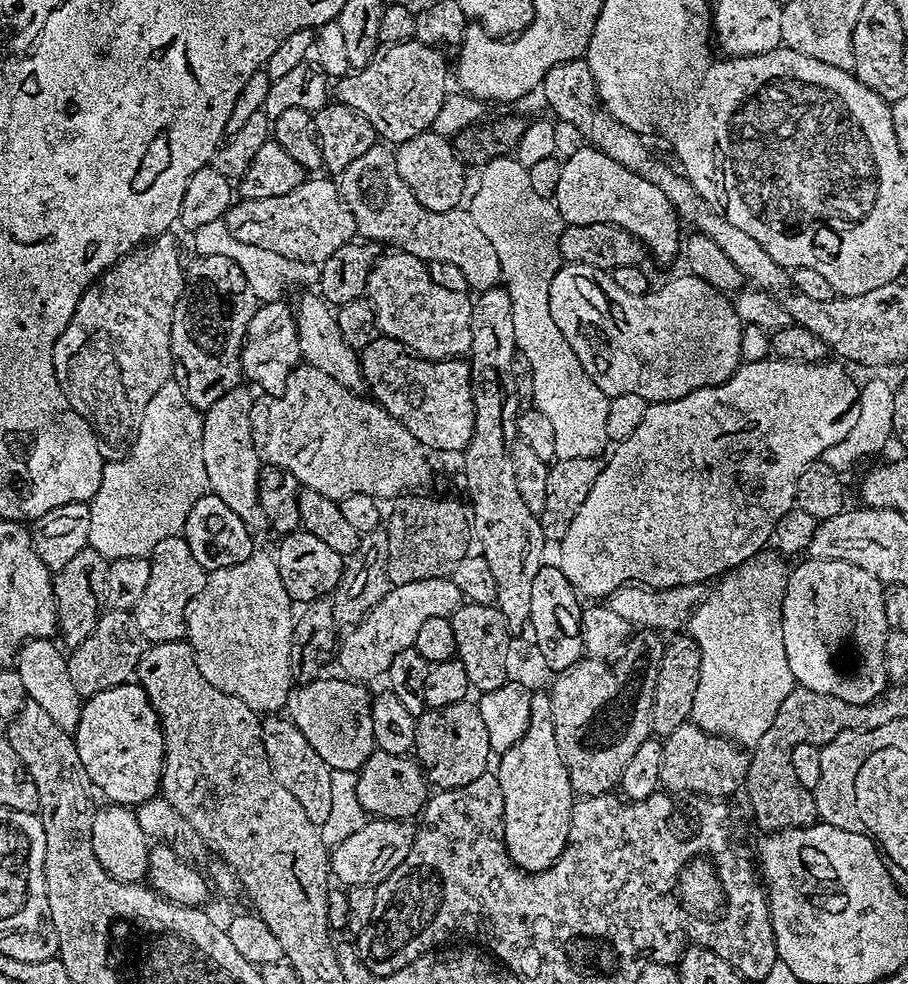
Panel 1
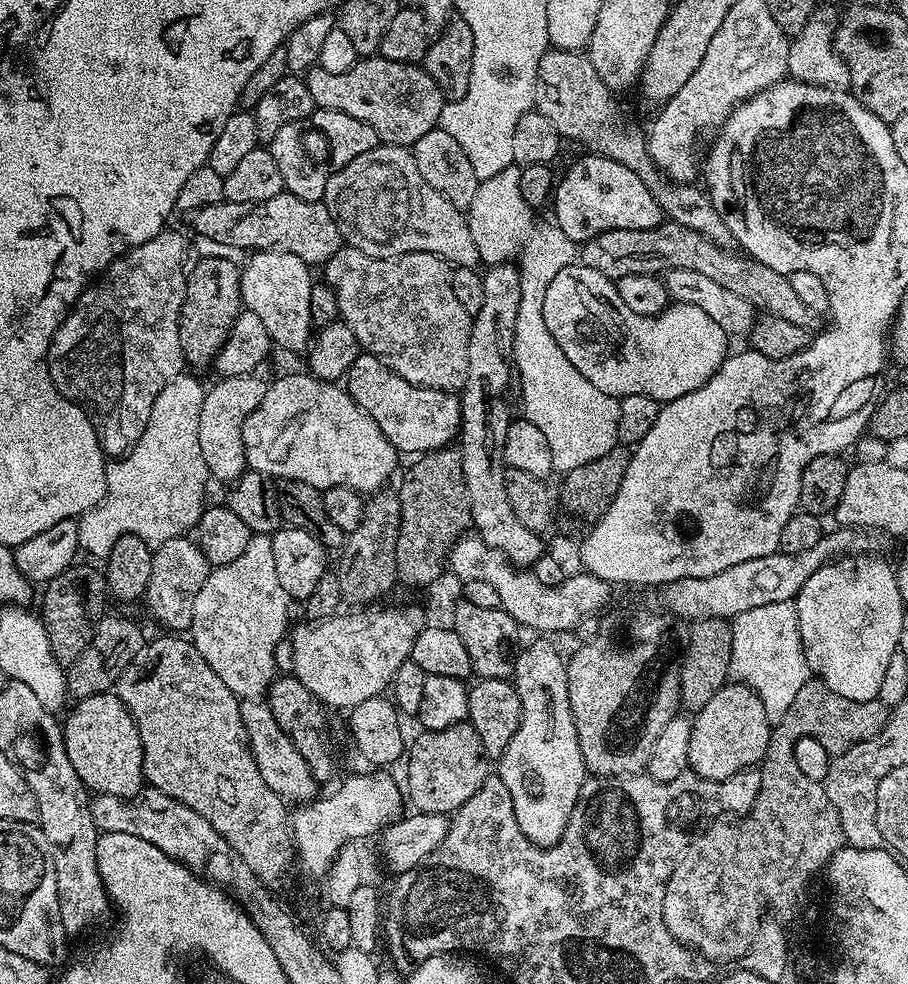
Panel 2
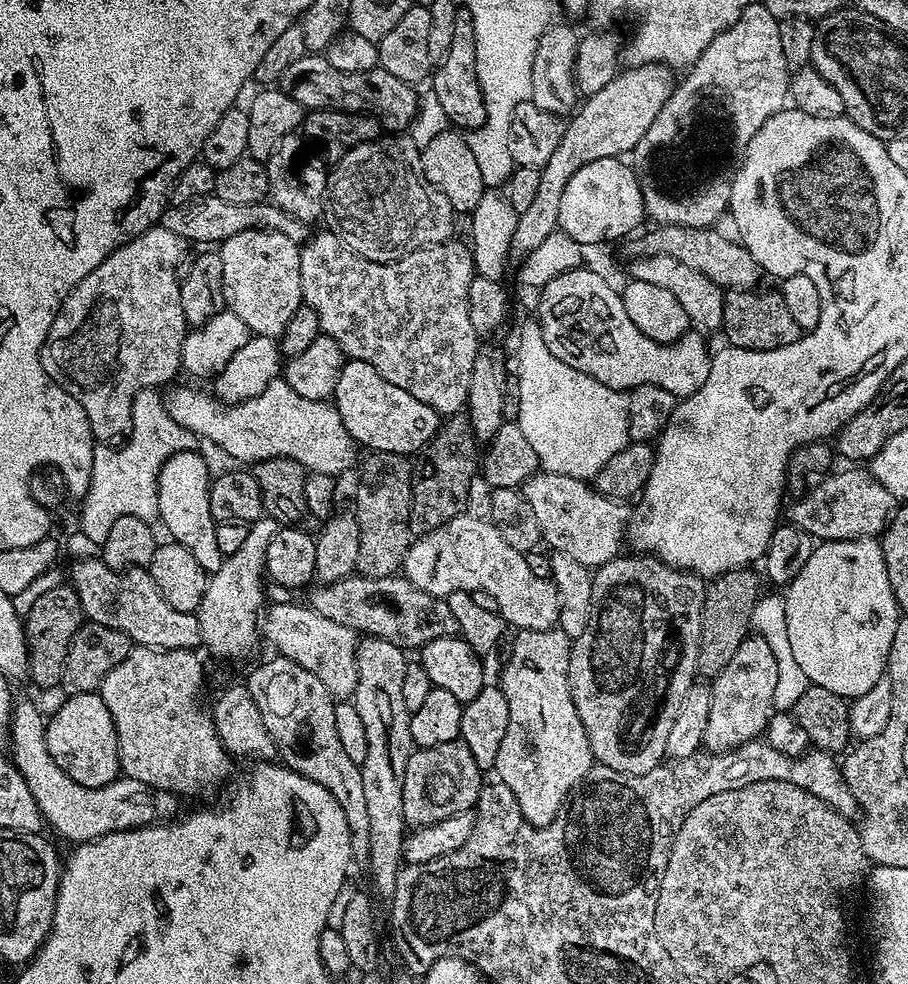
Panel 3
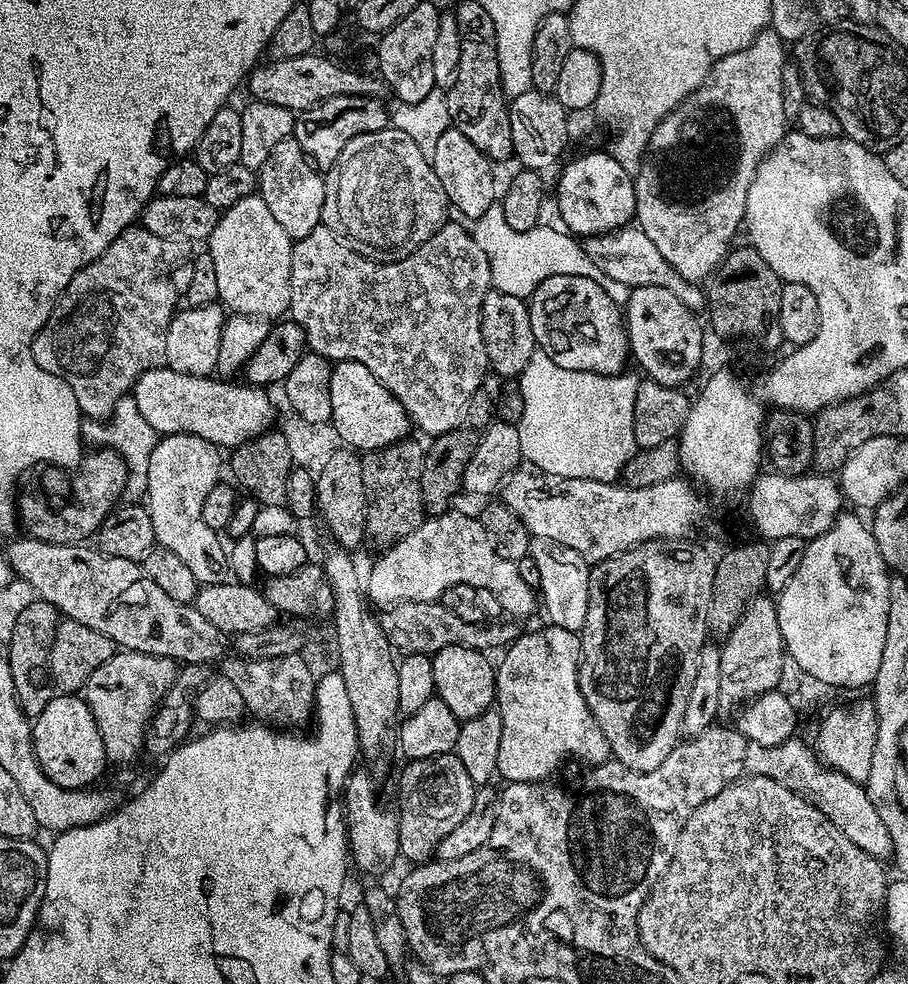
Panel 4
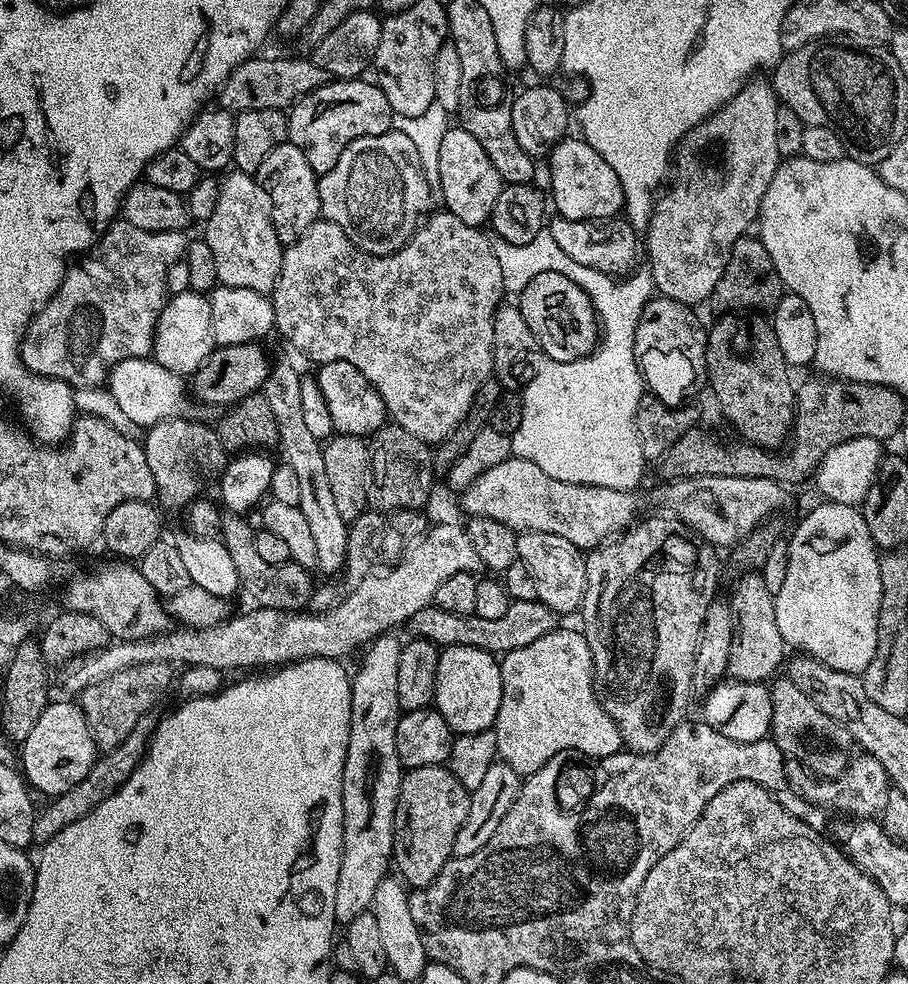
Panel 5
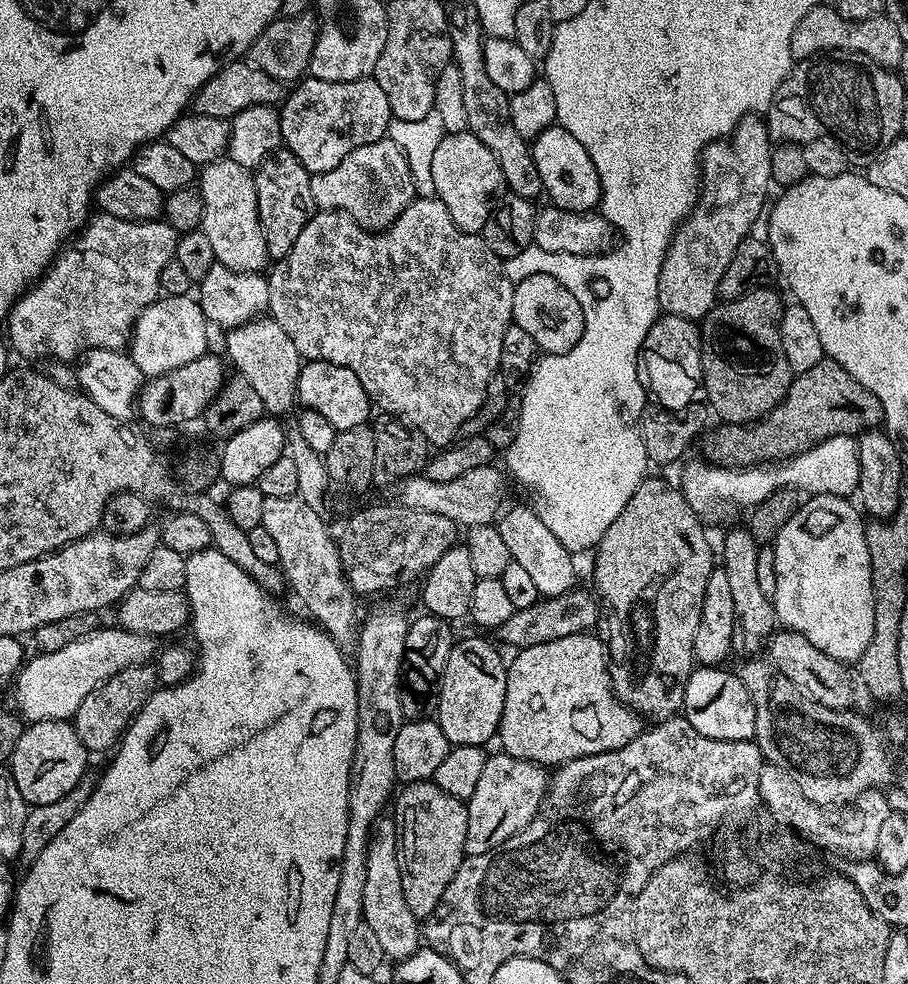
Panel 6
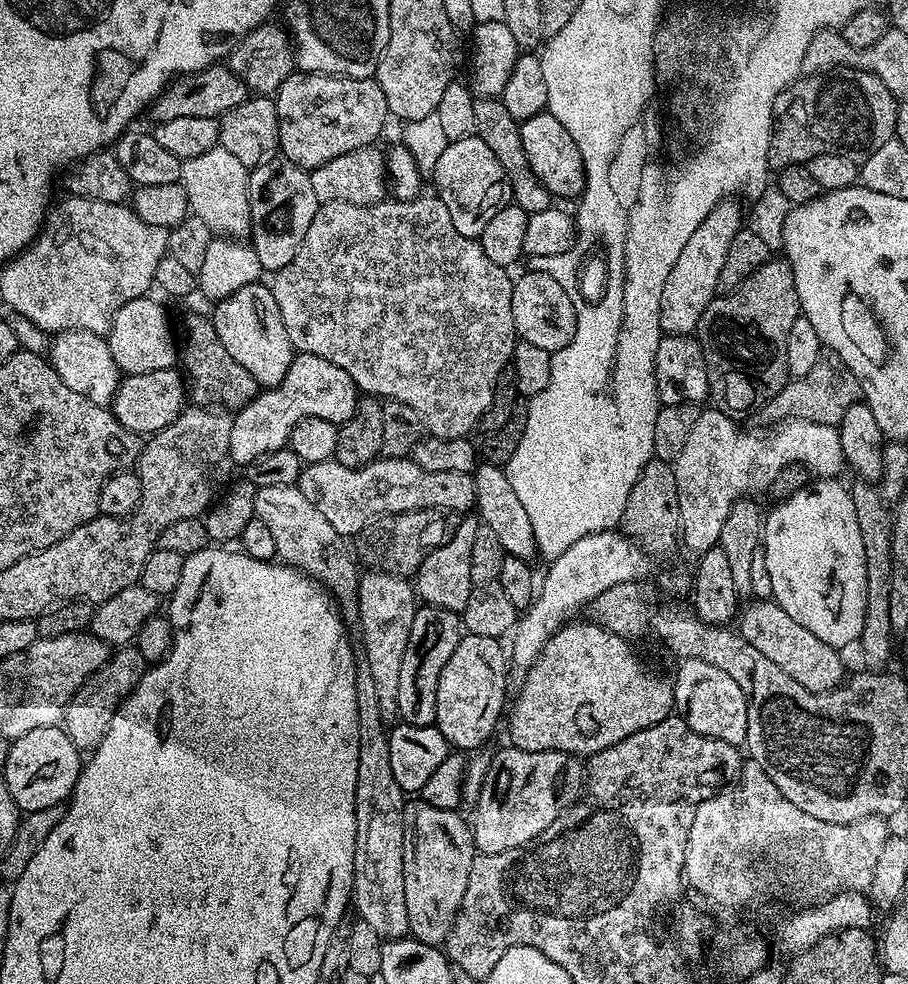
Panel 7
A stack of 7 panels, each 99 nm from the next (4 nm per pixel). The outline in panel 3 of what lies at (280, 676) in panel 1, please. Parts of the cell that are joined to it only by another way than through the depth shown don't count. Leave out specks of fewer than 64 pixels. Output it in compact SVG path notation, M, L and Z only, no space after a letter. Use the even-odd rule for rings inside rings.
M267 514L261 516L259 520L253 520L251 524L247 525L248 533L246 534L246 542L242 542L242 546L240 549L234 550L234 554L225 556L224 561L211 573L206 590L202 594L202 602L198 609L200 638L203 647L208 647L214 655L221 656L224 660L242 659L255 646L256 636L258 640L257 613L261 611L262 603L260 604L260 599L264 596L263 590L260 589L260 579L263 581L266 576L264 570L266 546L270 546L270 538L274 538L277 527L278 525L274 517Z

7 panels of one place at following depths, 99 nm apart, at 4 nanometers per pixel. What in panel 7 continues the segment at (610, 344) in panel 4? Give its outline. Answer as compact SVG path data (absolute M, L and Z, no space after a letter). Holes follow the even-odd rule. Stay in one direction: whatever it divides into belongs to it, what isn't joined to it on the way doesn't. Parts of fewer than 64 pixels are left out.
M525 271L525 276L516 276L512 285L512 313L516 335L530 346L542 346L547 352L562 350L570 341L576 339L578 315L560 283L550 274Z

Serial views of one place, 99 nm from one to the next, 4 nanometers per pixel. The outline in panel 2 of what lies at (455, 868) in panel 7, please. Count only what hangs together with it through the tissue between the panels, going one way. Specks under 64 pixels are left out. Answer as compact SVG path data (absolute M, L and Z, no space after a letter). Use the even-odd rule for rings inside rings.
M467 722L446 726L446 730L434 730L433 732L421 731L406 752L408 760L408 788L406 784L406 800L420 811L420 814L451 814L459 810L464 802L470 802L480 785L490 775L489 757L484 755L484 747L478 738L478 732L474 726Z

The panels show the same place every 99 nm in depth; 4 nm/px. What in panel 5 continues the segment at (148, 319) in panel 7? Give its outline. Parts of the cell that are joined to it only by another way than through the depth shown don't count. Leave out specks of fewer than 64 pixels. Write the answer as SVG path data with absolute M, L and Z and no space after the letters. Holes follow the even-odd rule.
M187 291L177 296L169 295L156 323L156 340L152 343L152 356L166 370L191 377L211 354L214 341L210 330L211 299L203 292Z

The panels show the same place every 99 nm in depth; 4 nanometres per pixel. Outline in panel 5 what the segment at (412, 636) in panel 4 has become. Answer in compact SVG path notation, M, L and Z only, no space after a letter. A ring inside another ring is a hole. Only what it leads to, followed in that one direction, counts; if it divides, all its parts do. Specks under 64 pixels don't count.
M538 599L512 600L506 614L502 614L502 618L478 618L474 614L470 616L450 614L441 608L429 606L418 610L418 614L414 614L410 621L413 637L429 640L441 649L450 646L474 646L478 650L486 650L493 654L522 650L522 646L530 646L530 642L542 638L542 634L550 634L557 627L557 612L547 608Z

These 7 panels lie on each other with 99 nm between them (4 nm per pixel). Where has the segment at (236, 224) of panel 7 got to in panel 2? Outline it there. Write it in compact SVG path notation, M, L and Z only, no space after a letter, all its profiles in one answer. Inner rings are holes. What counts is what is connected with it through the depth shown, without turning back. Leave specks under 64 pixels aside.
M256 250L249 256L252 257L240 268L240 298L243 307L258 314L258 322L262 322L266 334L277 349L303 353L314 336L310 310L313 269L302 258L289 252Z

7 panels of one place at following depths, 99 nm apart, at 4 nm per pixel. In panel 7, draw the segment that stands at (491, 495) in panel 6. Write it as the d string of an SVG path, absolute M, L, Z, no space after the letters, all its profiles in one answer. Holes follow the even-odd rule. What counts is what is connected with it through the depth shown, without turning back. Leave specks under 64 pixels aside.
M377 458L360 468L351 468L342 462L330 459L326 462L307 465L301 471L298 486L322 515L330 521L330 526L338 530L345 538L356 538L368 524L382 516L418 511L423 508L439 508L453 514L464 514L475 505L474 482L472 472L455 472L454 470L422 470L410 458Z

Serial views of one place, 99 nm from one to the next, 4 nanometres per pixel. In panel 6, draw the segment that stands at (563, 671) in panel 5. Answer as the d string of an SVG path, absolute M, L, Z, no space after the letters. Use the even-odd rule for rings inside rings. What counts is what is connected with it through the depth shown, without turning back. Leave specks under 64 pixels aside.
M579 632L570 634L570 638L554 638L554 642L542 642L538 646L521 648L515 653L516 657L508 664L508 677L506 678L506 702L502 706L502 718L500 719L500 730L498 733L499 747L508 755L519 760L529 760L535 764L545 766L559 766L567 764L570 760L577 760L583 756L593 756L603 752L613 752L622 746L629 744L633 738L640 735L642 731L642 717L640 713L633 712L632 709L621 704L616 696L616 691L612 688L612 675L608 672L608 649L599 635Z

